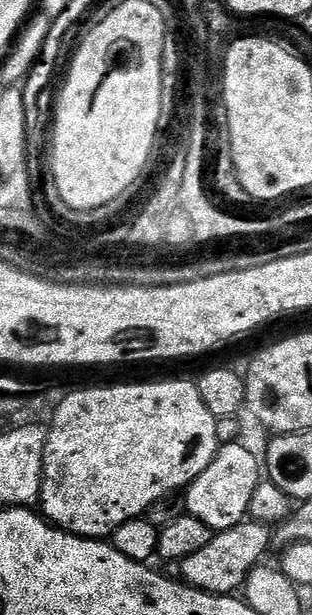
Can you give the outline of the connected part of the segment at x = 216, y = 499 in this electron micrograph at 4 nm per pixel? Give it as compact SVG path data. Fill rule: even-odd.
M237 443L220 444L217 455L201 475L185 490L185 509L190 516L201 519L213 531L232 529L240 525L249 514L249 503L253 491L257 491L261 480L260 458L249 455L245 447Z

